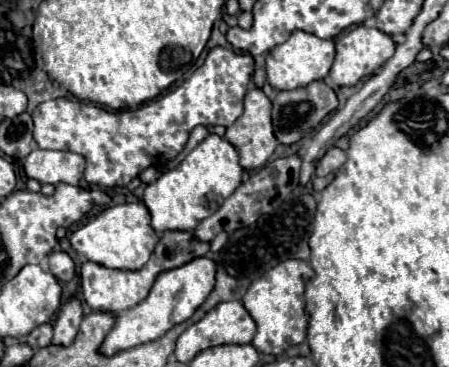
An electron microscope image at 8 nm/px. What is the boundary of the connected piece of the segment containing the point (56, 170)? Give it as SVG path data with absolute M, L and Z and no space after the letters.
M35 149L23 161L27 177L37 179L39 183L69 183L77 185L83 177L85 159L69 151L45 151Z

